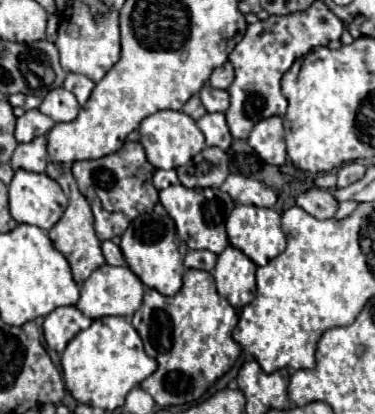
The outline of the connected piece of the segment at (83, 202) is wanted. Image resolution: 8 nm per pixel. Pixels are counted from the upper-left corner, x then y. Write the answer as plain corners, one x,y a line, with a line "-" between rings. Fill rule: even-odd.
49,163
45,173
49,177
53,177
65,189
65,193
69,197
69,205
67,205
63,217
49,229
49,237
53,239
55,247
67,257
67,261
71,265
71,271
73,271
73,279
77,283
83,283
97,267
105,265
105,259
103,259
103,253
101,253
101,241
97,239
95,229
93,229
93,213
91,213
91,207
89,207
87,199
77,189
75,177
71,173
71,165
67,165
67,163

